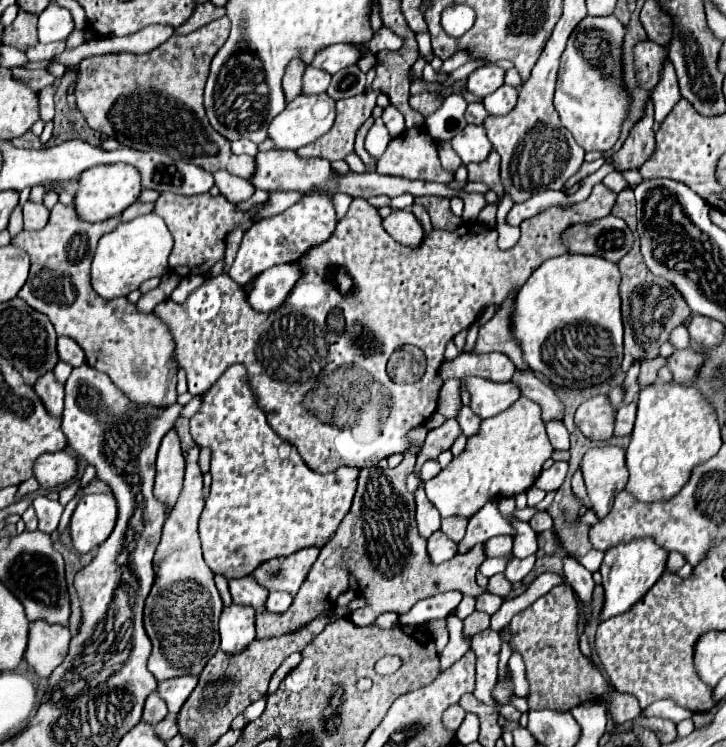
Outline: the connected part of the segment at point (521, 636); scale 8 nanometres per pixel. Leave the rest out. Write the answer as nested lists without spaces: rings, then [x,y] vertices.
[[[562,583],[558,587],[554,587],[550,593],[546,593],[544,597],[540,597],[538,601],[534,601],[528,609],[520,611],[518,615],[514,615],[512,623],[510,623],[510,629],[514,631],[514,637],[512,637],[512,651],[520,651],[522,657],[524,657],[524,663],[526,663],[526,677],[530,681],[530,697],[528,697],[528,703],[530,703],[530,709],[554,709],[554,711],[570,711],[572,707],[584,703],[584,701],[596,701],[596,699],[602,699],[602,695],[610,702],[610,713],[612,719],[617,723],[622,724],[626,721],[632,721],[640,715],[640,706],[638,700],[630,694],[620,693],[616,689],[611,689],[606,685],[602,673],[594,667],[594,663],[590,659],[586,659],[582,653],[580,653],[580,647],[578,647],[578,603],[576,603],[576,597],[574,597],[574,591],[568,583]]]

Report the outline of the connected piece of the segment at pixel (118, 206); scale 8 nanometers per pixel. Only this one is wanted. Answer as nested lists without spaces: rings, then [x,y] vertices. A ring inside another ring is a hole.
[[[116,163],[116,165],[98,165],[80,175],[80,187],[74,199],[78,215],[82,221],[106,221],[110,217],[120,215],[126,207],[130,207],[140,197],[140,173],[132,165]]]

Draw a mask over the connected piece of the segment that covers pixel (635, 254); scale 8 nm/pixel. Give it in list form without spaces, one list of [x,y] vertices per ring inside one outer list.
[[[634,247],[620,263],[622,283],[620,283],[620,297],[622,297],[622,321],[624,321],[624,361],[622,369],[628,371],[634,361],[648,361],[660,355],[660,347],[668,341],[672,329],[676,325],[686,325],[692,311],[688,309],[680,291],[666,279],[656,277],[646,267],[640,247]]]

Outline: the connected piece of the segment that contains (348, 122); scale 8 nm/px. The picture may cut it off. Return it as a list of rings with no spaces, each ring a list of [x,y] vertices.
[[[368,91],[356,97],[340,99],[336,103],[336,121],[332,129],[324,137],[316,139],[310,147],[298,149],[298,155],[300,157],[322,157],[328,161],[344,159],[348,153],[354,151],[356,131],[372,115],[376,97],[378,93]]]

